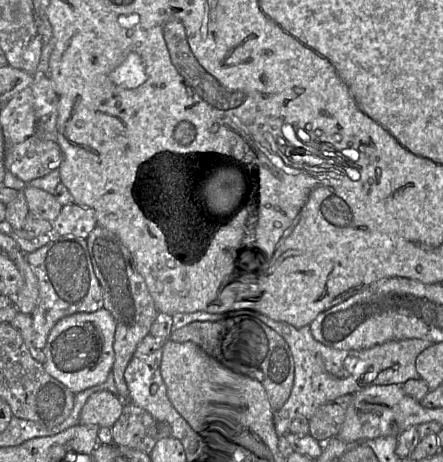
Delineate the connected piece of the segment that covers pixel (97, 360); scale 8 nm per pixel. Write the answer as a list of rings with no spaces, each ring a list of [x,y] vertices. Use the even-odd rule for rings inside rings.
[[[104,308],[66,316],[51,329],[43,353],[46,372],[74,394],[104,383],[115,361],[113,349],[116,324]]]

